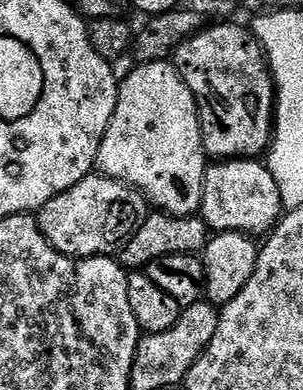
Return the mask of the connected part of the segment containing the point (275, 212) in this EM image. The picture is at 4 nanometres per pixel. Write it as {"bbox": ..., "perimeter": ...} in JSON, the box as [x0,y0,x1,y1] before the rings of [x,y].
{"bbox":[199,158,284,238],"perimeter":[[[256,158],[222,160],[209,163],[204,171],[199,215],[213,233],[241,232],[243,236],[260,238],[280,223],[284,211],[278,182],[274,182],[267,163]]]}

